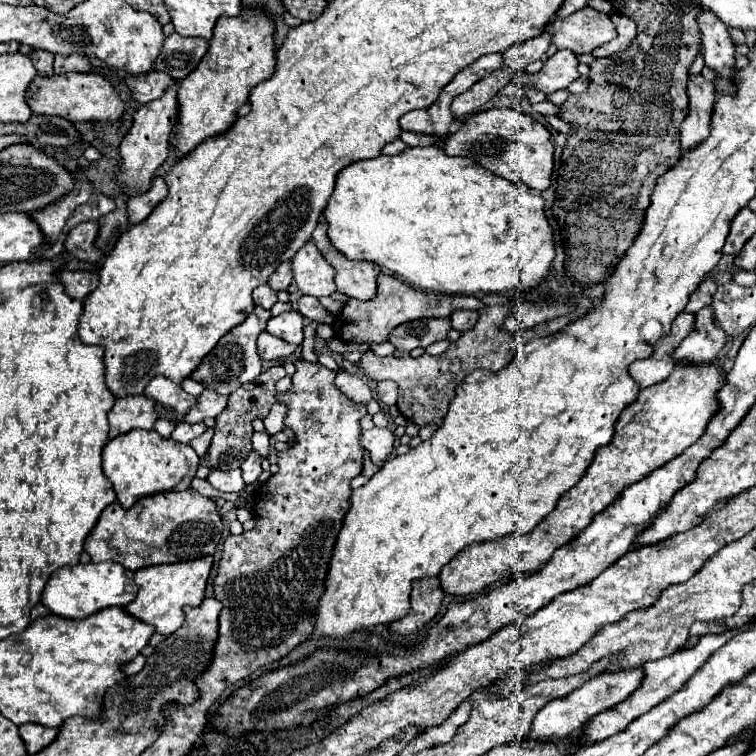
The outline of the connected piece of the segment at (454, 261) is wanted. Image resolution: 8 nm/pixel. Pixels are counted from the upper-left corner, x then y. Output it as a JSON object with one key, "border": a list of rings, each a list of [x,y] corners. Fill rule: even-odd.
{"border":[[[429,146],[429,148],[405,148],[397,156],[377,156],[371,160],[357,160],[349,166],[345,166],[335,180],[335,190],[327,202],[327,208],[323,212],[323,218],[327,222],[327,236],[343,256],[349,260],[367,260],[375,262],[383,268],[387,268],[391,274],[395,274],[399,280],[409,282],[411,286],[425,290],[425,292],[439,292],[439,294],[505,294],[513,288],[519,290],[529,290],[537,284],[541,284],[551,268],[551,262],[555,258],[555,244],[553,244],[553,232],[551,226],[545,218],[543,212],[543,198],[539,192],[525,188],[515,182],[507,182],[505,178],[493,176],[489,170],[477,166],[469,158],[451,158],[447,156],[439,146]]]}

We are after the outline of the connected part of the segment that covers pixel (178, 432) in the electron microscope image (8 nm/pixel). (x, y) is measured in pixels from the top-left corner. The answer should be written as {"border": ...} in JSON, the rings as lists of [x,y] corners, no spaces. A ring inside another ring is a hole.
{"border":[[[201,422],[201,424],[177,424],[177,428],[173,430],[171,438],[175,442],[183,442],[183,444],[189,444],[193,438],[201,436],[203,432],[207,430],[207,426]]]}

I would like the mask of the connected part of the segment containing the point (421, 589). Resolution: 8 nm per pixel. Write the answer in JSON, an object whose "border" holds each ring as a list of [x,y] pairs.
{"border":[[[437,576],[413,580],[411,610],[405,618],[391,622],[389,628],[403,636],[419,632],[427,622],[431,622],[439,614],[441,600],[443,600],[443,590],[441,590],[441,582]]]}

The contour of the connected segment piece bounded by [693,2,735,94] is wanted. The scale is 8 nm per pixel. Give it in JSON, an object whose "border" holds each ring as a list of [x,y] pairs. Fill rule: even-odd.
{"border":[[[693,2],[697,8],[697,22],[701,30],[701,50],[705,56],[705,64],[717,72],[715,88],[717,94],[733,94],[731,74],[735,66],[735,44],[729,38],[727,26],[713,14],[711,10],[705,10],[699,2]]]}

